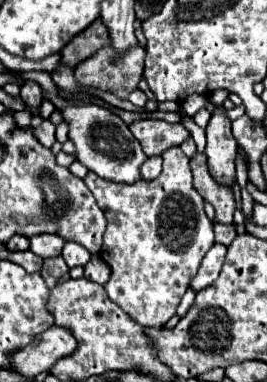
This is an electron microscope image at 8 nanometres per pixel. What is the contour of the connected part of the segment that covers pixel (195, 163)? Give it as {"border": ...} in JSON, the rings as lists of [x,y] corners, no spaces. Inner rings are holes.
{"border":[[[194,155],[190,159],[190,167],[194,173],[194,187],[196,191],[204,197],[204,201],[212,203],[216,209],[216,223],[232,223],[232,215],[236,211],[236,203],[234,203],[234,193],[230,191],[230,187],[224,187],[220,183],[216,183],[210,173],[208,173],[208,165],[206,165],[206,155]]]}

